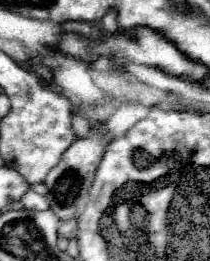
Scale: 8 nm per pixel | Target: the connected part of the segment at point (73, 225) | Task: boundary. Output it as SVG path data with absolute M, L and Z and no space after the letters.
M71 218L67 222L61 222L57 234L61 238L67 238L67 240L75 240L77 238L77 218Z

